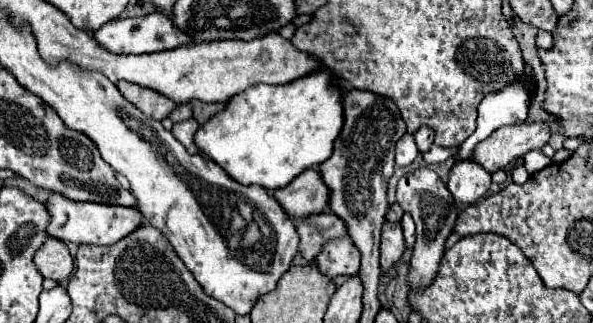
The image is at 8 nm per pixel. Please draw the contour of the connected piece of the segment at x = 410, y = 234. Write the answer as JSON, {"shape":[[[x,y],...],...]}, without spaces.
{"shape":[[[404,214],[404,216],[402,216],[402,220],[400,220],[400,224],[402,224],[402,230],[404,230],[406,248],[412,248],[412,244],[416,242],[416,226],[414,226],[414,220],[412,220],[412,216]]]}

